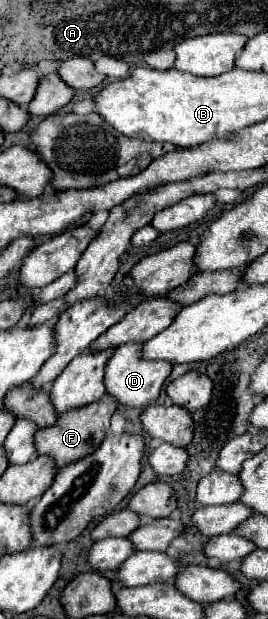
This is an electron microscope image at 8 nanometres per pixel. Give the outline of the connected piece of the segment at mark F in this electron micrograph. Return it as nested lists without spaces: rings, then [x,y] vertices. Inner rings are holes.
[[[108,394],[100,400],[100,402],[92,402],[90,406],[84,406],[80,410],[74,410],[72,414],[62,414],[54,426],[50,426],[48,430],[38,430],[34,434],[34,446],[36,446],[36,454],[44,454],[48,458],[54,460],[56,470],[78,462],[82,458],[86,458],[88,454],[92,454],[102,440],[106,438],[106,432],[110,430],[110,418],[112,412],[116,412],[116,402],[112,402],[112,398],[108,398]]]

